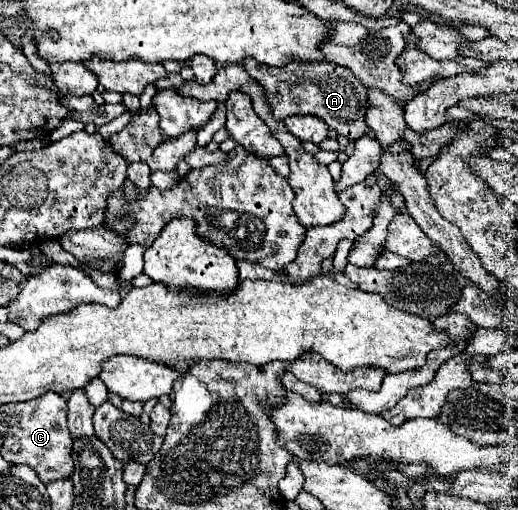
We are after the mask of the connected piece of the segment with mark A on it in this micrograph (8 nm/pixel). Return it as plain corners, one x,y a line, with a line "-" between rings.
245,58
243,66
265,88
265,98
275,120
297,114
317,116
331,130
337,130
339,136
345,136
351,142
367,134
367,88
355,74
351,74
351,70
345,70
345,66
337,66
335,62
289,62
283,68
271,68
253,58

